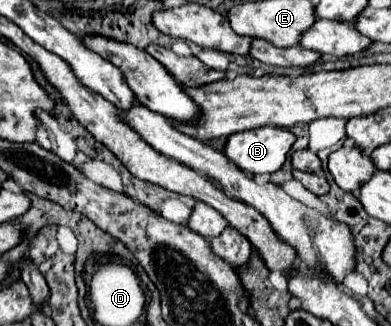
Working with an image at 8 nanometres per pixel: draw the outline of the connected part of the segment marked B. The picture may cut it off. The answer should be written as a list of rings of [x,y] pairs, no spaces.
[[[261,126],[231,134],[225,156],[249,174],[273,174],[283,166],[295,140],[295,134],[287,128]]]

